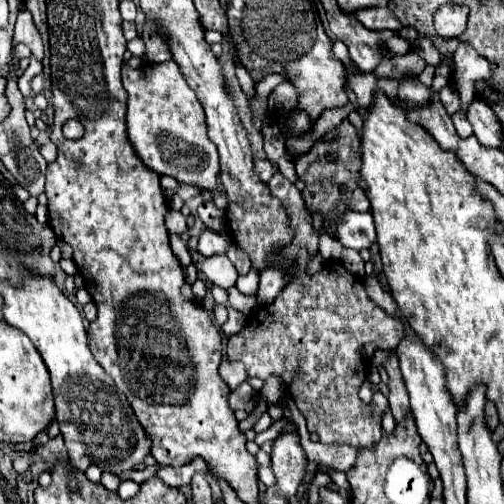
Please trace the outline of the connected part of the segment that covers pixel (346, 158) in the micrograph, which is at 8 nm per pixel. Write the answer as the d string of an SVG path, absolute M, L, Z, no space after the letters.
M344 119L342 125L338 127L338 137L334 141L318 139L308 153L294 157L296 175L304 181L302 197L310 211L316 211L322 217L326 217L338 203L346 203L348 209L352 209L352 211L368 211L370 209L364 191L358 187L358 175L360 175L358 147L360 147L358 131L348 119Z

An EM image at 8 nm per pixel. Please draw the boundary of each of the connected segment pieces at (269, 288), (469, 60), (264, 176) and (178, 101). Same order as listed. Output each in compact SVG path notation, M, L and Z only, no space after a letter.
M272 267L264 269L260 275L260 287L256 293L258 305L262 305L262 307L270 305L276 299L278 291L288 283L288 279L290 279L290 275L286 273L286 269L272 269Z
M460 43L454 53L452 83L460 93L462 111L466 111L468 103L476 95L476 81L490 77L492 77L492 65L484 57L480 57L468 43Z
M256 161L256 163L254 163L254 171L256 171L256 175L258 175L264 183L270 181L274 169L276 169L276 167L274 167L274 163L270 163L270 161Z
M174 61L148 65L140 69L124 65L122 83L124 89L128 91L126 131L142 163L160 175L174 177L178 183L200 185L208 189L212 193L216 207L222 213L226 213L228 197L224 191L218 189L220 163L216 145L208 137L208 129L204 123L204 109L196 93L186 85L186 79L182 77L178 65Z

